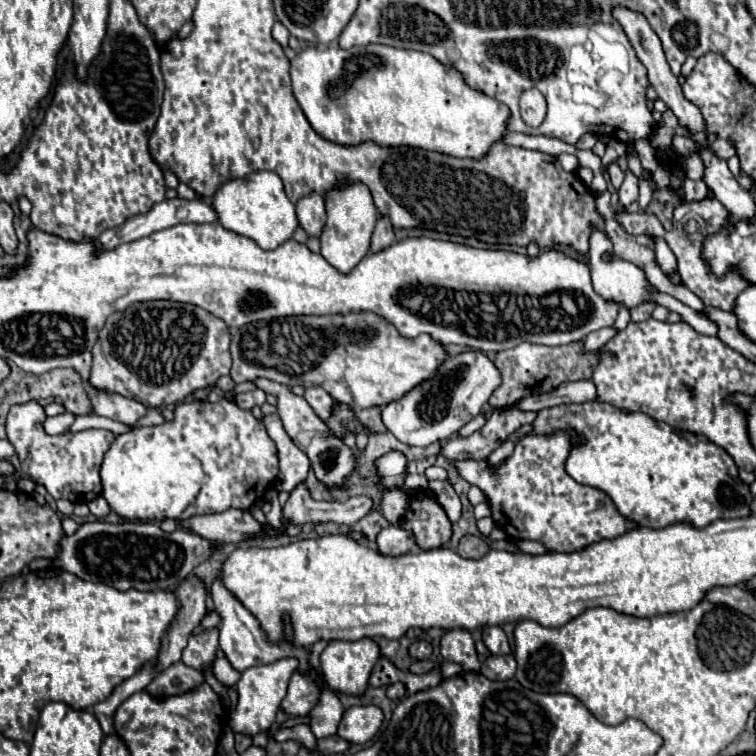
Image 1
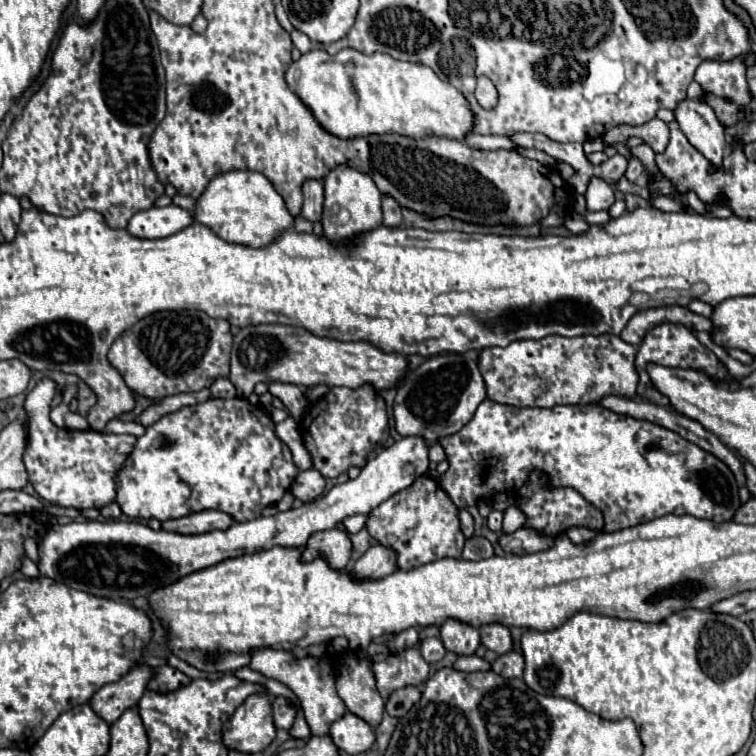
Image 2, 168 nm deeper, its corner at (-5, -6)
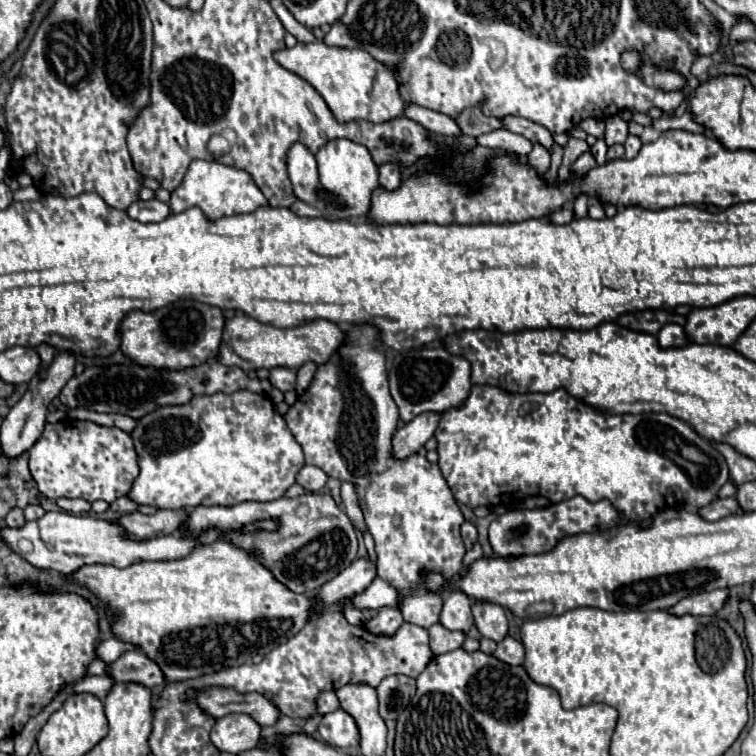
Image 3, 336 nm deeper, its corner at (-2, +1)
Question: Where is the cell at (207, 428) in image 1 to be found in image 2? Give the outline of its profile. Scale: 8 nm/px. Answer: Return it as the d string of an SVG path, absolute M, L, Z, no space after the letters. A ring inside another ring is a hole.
M211 398L211 400L203 402L203 404L185 406L185 408L177 410L177 412L173 412L173 414L163 416L159 422L155 422L153 426L149 426L141 438L137 438L137 442L135 442L135 446L133 446L129 458L123 462L123 466L119 468L119 472L117 472L117 476L115 476L115 486L117 486L117 498L115 498L115 502L119 504L121 512L123 512L125 516L129 516L129 518L171 520L171 518L187 516L189 512L221 510L221 512L231 514L231 516L235 518L235 522L247 522L247 520L259 518L259 516L261 516L261 510L263 510L265 506L279 502L281 496L291 488L291 482L295 480L297 474L299 474L299 470L295 468L295 464L293 464L293 460L291 460L291 452L289 452L289 448L275 436L275 424L273 424L273 420L269 418L267 412L261 412L257 406L251 406L249 400L245 400L245 398L233 398L233 400L217 400L217 398ZM243 468L245 468L245 480L241 480L241 484L239 484L239 482L233 482L233 478L239 480L239 476L243 476ZM177 480L183 480L183 482L189 484L191 496L189 496L187 500L183 500L183 498L177 496Z

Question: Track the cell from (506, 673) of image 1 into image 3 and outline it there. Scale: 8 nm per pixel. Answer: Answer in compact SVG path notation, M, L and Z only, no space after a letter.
M504 637L496 651L494 651L494 657L498 657L500 661L508 663L508 665L522 665L524 661L524 645L520 641L516 641L514 637Z

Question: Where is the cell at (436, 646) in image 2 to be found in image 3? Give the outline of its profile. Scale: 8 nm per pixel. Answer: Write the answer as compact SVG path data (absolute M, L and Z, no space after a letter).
M436 623L428 629L430 633L430 649L434 655L442 655L442 653L448 653L448 651L454 651L454 649L460 649L464 639L466 639L466 633L462 631L448 631L444 625Z

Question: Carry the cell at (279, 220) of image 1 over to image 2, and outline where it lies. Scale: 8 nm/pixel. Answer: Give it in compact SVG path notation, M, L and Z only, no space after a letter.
M231 170L215 176L199 196L193 216L197 222L219 234L225 242L251 248L263 248L275 242L279 234L293 226L293 216L285 208L283 196L271 186L271 182L267 182L267 178L263 178L263 174L249 170Z

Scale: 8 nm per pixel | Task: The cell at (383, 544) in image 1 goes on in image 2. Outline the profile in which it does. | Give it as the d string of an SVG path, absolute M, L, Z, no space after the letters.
M375 544L355 562L351 574L355 578L383 578L395 570L397 570L395 550Z

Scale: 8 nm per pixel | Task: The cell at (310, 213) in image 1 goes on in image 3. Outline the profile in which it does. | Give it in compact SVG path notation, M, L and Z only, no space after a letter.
M294 143L288 149L286 157L288 157L286 163L288 163L288 175L292 181L294 195L304 203L314 205L318 201L316 189L320 183L314 153L308 151L308 147L304 147L302 143Z

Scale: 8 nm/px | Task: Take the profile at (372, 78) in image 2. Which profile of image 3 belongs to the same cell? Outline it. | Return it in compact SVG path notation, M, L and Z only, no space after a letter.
M322 41L316 43L296 43L274 53L274 59L288 71L306 79L328 103L330 111L340 123L364 119L370 123L384 123L394 117L404 115L404 101L398 93L398 83L394 79L394 69L378 63L368 51L362 49L340 49L328 47Z

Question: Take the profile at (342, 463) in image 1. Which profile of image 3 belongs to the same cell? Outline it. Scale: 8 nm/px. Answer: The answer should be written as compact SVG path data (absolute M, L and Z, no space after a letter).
M274 367L270 371L270 383L280 391L292 391L296 385L296 371L290 367Z

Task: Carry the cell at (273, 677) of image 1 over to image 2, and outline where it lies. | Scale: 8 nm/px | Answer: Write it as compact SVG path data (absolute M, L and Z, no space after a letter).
M265 692L251 694L223 726L223 742L229 750L239 752L261 752L265 750L277 734L271 714L273 696Z

